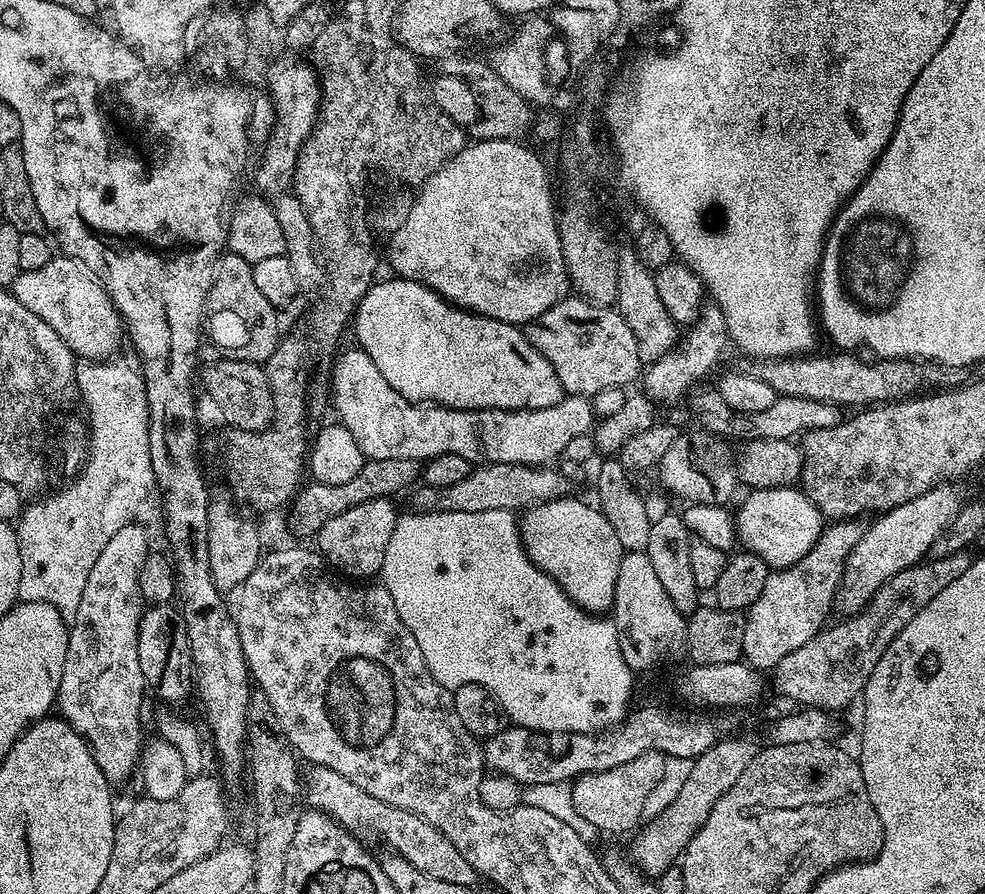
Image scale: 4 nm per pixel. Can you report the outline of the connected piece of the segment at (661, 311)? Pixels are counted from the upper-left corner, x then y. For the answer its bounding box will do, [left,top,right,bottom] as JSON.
[615,246,681,366]

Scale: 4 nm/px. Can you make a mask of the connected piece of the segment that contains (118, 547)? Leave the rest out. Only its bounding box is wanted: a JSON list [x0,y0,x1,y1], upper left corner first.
[56,522,150,786]

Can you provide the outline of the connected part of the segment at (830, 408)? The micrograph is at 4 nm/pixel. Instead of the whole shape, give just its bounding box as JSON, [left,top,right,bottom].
[692,387,842,442]

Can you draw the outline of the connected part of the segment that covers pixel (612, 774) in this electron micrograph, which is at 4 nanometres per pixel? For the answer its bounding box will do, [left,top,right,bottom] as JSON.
[571,752,666,833]

